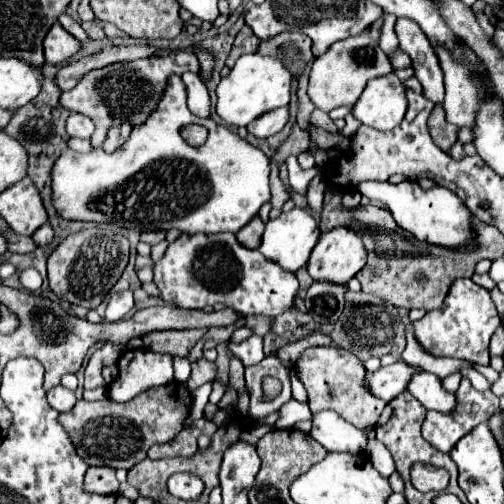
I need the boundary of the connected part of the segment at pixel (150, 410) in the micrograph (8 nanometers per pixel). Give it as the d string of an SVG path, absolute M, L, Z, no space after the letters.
M173 382L167 386L151 388L125 404L113 402L109 398L101 402L79 400L69 412L59 416L59 422L71 436L77 454L89 466L129 470L133 464L147 458L147 450L153 444L165 444L181 432L183 420L189 416L191 406L193 400L189 390L183 384Z

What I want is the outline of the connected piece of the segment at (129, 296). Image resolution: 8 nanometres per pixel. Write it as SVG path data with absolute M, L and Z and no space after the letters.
M125 290L125 292L117 292L111 296L107 310L105 310L105 320L107 322L115 322L121 320L129 310L133 308L133 292Z

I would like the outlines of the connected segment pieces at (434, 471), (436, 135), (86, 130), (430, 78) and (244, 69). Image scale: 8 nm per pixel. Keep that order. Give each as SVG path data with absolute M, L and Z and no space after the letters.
M417 462L411 468L411 484L419 492L443 492L449 484L449 472L445 468Z
M441 106L433 108L433 112L429 114L429 120L427 120L427 126L429 126L433 142L441 150L449 150L457 142L457 126L453 126L445 120L445 112Z
M71 114L67 118L67 134L75 138L91 138L95 124L83 114Z
M407 18L397 20L395 32L401 42L399 44L401 50L411 56L415 76L423 86L423 96L433 104L443 104L443 94L445 94L443 70L439 66L439 58L431 48L427 36L413 20Z
M245 54L235 62L229 76L223 78L217 86L217 114L229 124L247 126L261 114L289 104L291 80L293 74L281 60L273 56Z

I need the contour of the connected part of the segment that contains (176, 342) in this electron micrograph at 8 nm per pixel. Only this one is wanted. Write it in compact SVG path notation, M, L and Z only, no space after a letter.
M157 330L141 336L143 346L155 352L167 352L173 356L189 356L189 350L205 336L205 330Z

